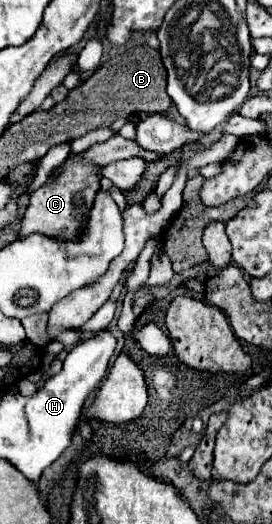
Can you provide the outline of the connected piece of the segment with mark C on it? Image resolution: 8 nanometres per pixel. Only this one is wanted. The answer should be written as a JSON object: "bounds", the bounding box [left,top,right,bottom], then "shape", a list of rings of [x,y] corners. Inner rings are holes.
{"bounds":[18,156,100,240],"shape":[[[72,156],[62,170],[64,172],[60,172],[56,180],[50,180],[40,190],[30,194],[30,204],[26,208],[26,214],[22,218],[22,226],[18,232],[20,238],[26,238],[30,234],[42,234],[48,238],[76,240],[84,234],[96,192],[100,188],[100,176],[98,176],[100,168],[92,164],[84,164],[76,160],[76,156]]]}

